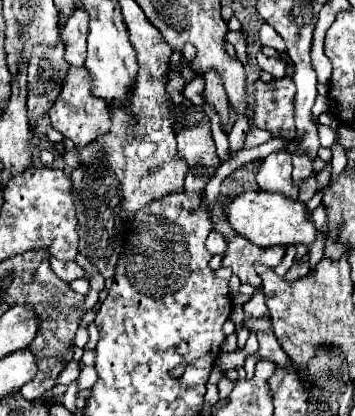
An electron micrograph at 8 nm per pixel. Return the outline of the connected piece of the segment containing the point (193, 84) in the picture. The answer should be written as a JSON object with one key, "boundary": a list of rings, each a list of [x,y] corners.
{"boundary":[[[196,74],[195,78],[184,85],[184,94],[197,106],[203,106],[204,100],[201,94],[205,87],[205,80],[203,76]]]}

